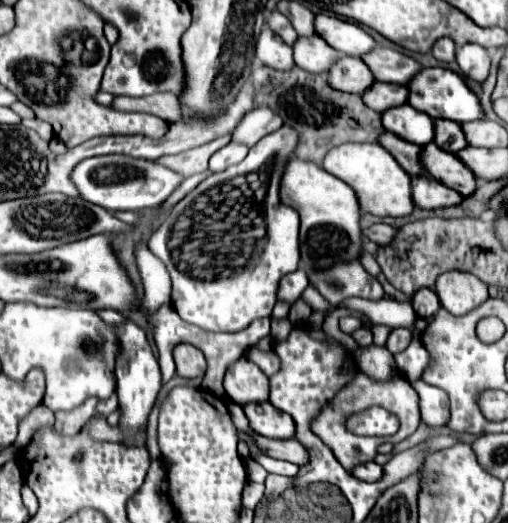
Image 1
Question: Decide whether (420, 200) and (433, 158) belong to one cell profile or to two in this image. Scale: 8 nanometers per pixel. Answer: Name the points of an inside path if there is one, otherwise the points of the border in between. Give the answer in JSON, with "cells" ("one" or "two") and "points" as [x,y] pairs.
{"cells":"two","points":[[428,175],[443,182],[448,188],[459,192],[463,198]]}

